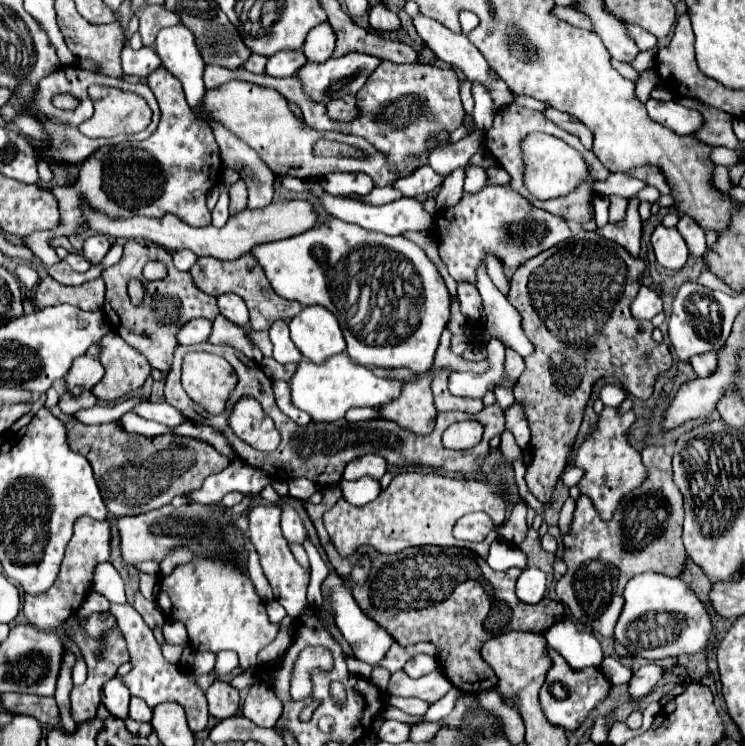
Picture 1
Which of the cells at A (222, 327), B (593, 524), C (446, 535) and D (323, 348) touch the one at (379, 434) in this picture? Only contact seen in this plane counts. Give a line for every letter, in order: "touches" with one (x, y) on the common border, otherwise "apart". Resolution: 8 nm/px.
A: touches (235, 349)
B: apart
C: touches (433, 469)
D: apart

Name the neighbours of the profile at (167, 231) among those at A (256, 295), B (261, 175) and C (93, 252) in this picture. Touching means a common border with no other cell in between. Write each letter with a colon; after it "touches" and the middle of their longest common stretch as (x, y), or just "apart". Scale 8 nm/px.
A: touches (222, 259)
B: touches (260, 207)
C: touches (101, 233)

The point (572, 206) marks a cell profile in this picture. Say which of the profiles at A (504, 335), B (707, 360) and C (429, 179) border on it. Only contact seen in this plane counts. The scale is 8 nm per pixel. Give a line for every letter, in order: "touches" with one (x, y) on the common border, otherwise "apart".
A: apart
B: apart
C: apart

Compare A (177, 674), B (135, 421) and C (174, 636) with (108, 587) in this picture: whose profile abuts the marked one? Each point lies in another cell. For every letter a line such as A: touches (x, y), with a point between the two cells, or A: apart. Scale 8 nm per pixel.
A: touches (117, 602)
B: apart
C: apart

